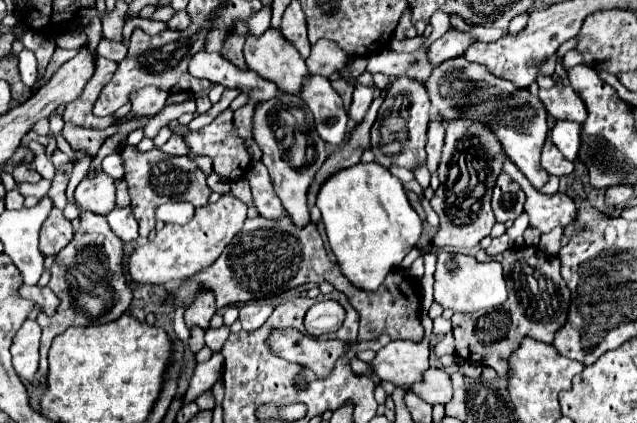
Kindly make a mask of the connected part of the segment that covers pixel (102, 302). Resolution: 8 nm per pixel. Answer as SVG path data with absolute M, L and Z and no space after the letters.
M81 211L81 229L75 233L73 241L55 257L55 263L51 265L51 281L49 281L49 289L59 297L59 307L57 313L47 317L47 315L37 315L37 323L43 329L43 337L41 337L41 363L39 363L39 371L41 375L47 375L47 351L51 347L51 341L63 333L65 329L73 327L73 325L103 325L103 323L111 323L115 319L119 319L129 303L131 303L131 289L125 283L123 277L123 243L121 239L111 231L107 219L103 215L91 213L91 211Z

